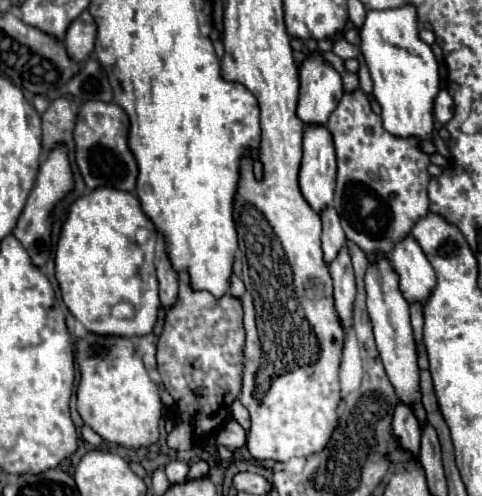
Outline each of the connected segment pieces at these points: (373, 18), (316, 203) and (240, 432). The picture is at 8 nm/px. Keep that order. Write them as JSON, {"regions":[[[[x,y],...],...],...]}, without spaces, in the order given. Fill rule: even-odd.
{"regions":[[[[412,3],[386,11],[372,9],[360,27],[360,51],[374,81],[374,97],[382,107],[384,129],[396,137],[414,135],[420,139],[422,151],[434,153],[436,149],[430,135],[434,125],[432,103],[440,89],[438,63],[430,45],[426,45],[418,33],[420,21]]],[[[308,123],[304,129],[300,189],[312,209],[322,211],[332,203],[336,170],[336,154],[330,131],[326,129],[326,125]]],[[[232,419],[232,421],[228,421],[222,429],[220,429],[220,433],[216,435],[216,447],[220,447],[220,445],[224,445],[224,447],[228,447],[228,449],[238,449],[240,445],[238,443],[246,443],[246,431]]]]}

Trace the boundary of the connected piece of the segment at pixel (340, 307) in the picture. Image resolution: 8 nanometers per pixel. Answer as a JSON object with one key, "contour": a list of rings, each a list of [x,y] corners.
{"contour":[[[342,247],[336,255],[336,259],[330,263],[330,273],[334,281],[334,301],[336,301],[336,313],[342,321],[342,325],[350,325],[352,321],[352,303],[356,295],[356,283],[354,283],[354,271],[350,253],[346,247]]]}

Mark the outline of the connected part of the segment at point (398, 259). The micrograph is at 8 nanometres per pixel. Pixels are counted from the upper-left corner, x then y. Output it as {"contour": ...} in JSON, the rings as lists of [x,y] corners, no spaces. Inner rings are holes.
{"contour":[[[412,235],[400,239],[390,251],[390,261],[400,277],[400,289],[408,303],[426,301],[436,285],[436,275],[418,241]]]}

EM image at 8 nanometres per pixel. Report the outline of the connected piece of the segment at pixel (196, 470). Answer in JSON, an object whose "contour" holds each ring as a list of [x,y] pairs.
{"contour":[[[200,460],[190,465],[190,469],[187,474],[187,480],[201,478],[205,476],[209,472],[209,470],[209,464],[204,460]]]}

